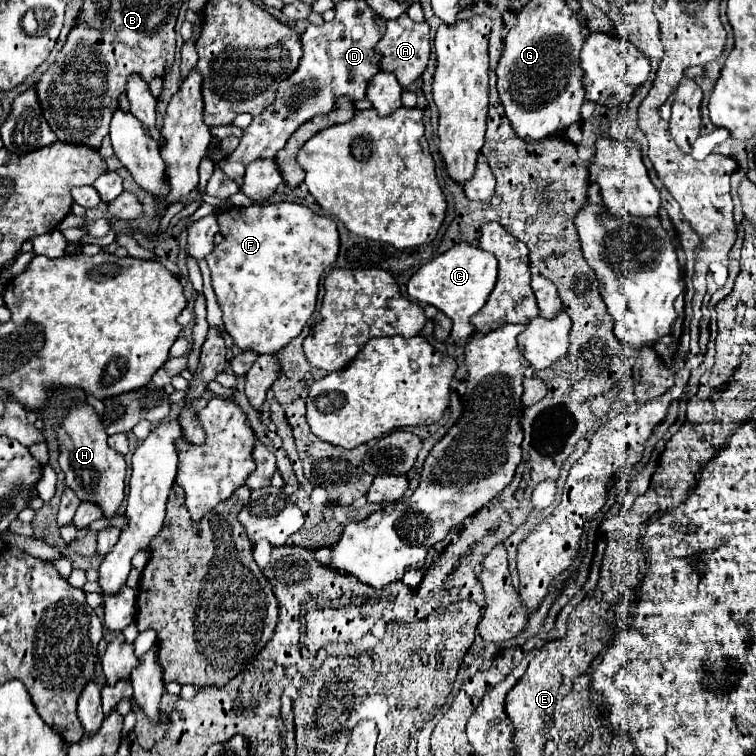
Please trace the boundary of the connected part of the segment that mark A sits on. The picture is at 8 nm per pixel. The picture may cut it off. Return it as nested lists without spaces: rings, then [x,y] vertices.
[[[405,13],[395,21],[385,21],[385,25],[387,25],[387,31],[383,39],[377,43],[377,51],[383,55],[381,71],[393,71],[403,87],[411,87],[421,77],[429,61],[429,49],[431,49],[429,25],[425,21],[415,23]]]

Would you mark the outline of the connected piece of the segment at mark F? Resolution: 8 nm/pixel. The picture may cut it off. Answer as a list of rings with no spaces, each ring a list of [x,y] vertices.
[[[253,203],[249,207],[233,207],[219,211],[223,243],[209,255],[211,285],[223,311],[223,323],[235,345],[257,353],[279,353],[293,337],[297,337],[315,311],[319,279],[323,271],[337,259],[339,233],[331,217],[321,217],[299,203]]]

